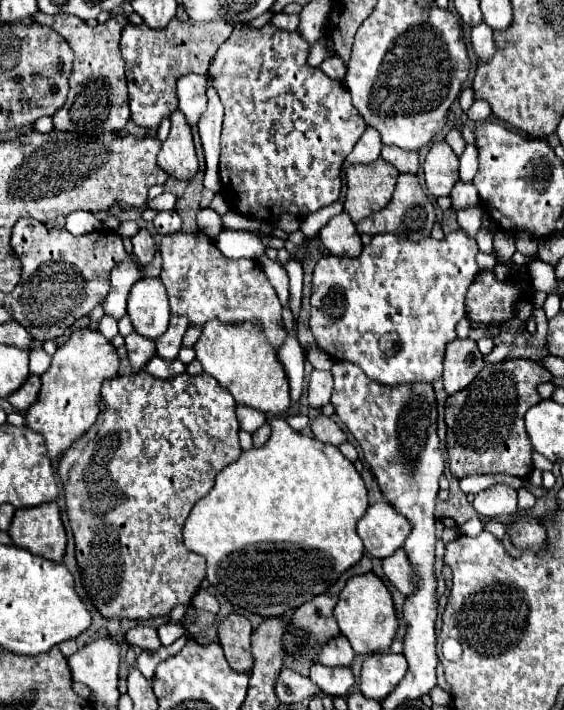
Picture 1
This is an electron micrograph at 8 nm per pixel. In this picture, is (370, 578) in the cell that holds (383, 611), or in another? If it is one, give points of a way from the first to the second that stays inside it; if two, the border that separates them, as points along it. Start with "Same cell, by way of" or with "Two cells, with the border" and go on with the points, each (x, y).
Same cell, by way of (371, 598)

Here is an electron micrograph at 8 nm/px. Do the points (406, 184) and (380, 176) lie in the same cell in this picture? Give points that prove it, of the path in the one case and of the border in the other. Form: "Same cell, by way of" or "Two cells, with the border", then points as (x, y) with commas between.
Two cells, with the border (356, 224), (368, 216), (382, 211), (383, 207), (387, 206), (387, 203), (392, 199), (400, 174)

